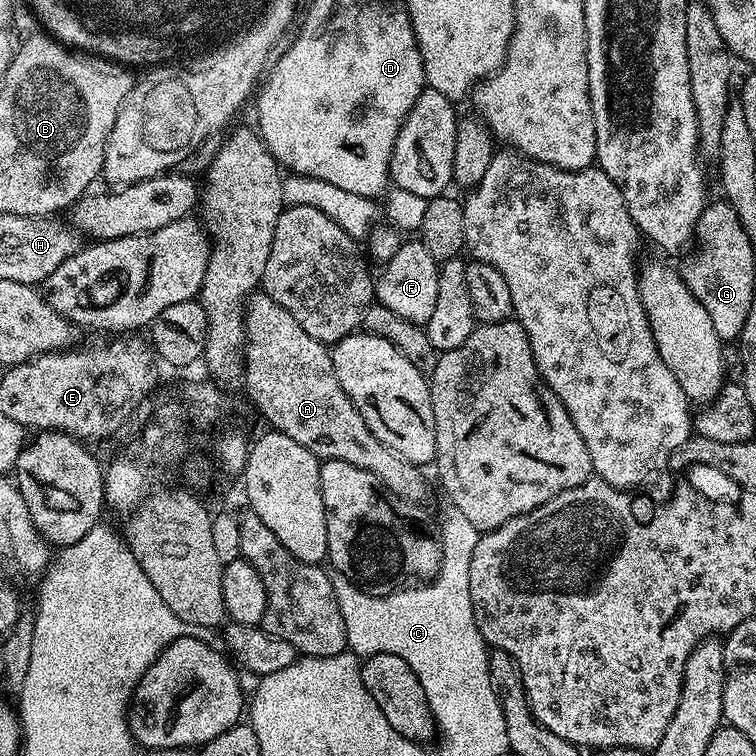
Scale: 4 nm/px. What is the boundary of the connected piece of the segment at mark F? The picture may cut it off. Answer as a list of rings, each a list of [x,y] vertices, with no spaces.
[[[418,238],[405,239],[396,253],[383,265],[384,273],[374,280],[374,300],[386,310],[398,314],[406,322],[426,326],[430,322],[430,314],[434,314],[434,306],[438,302],[438,274],[440,264],[426,250],[424,243]]]

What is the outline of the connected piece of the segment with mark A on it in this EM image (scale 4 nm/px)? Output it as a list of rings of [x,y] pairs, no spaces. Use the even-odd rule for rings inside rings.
[[[253,294],[246,301],[244,313],[244,345],[242,347],[244,375],[243,391],[248,391],[252,404],[269,420],[271,427],[277,432],[286,434],[286,438],[294,438],[298,446],[306,446],[321,461],[337,460],[350,462],[350,466],[358,466],[362,470],[370,470],[382,482],[386,491],[392,493],[397,501],[409,500],[412,504],[420,504],[428,496],[428,480],[423,476],[421,465],[411,464],[406,458],[394,454],[374,434],[362,416],[350,402],[346,390],[342,390],[342,382],[334,374],[332,354],[329,345],[318,342],[318,338],[310,338],[294,317],[287,310],[282,310],[274,298],[263,294]]]

